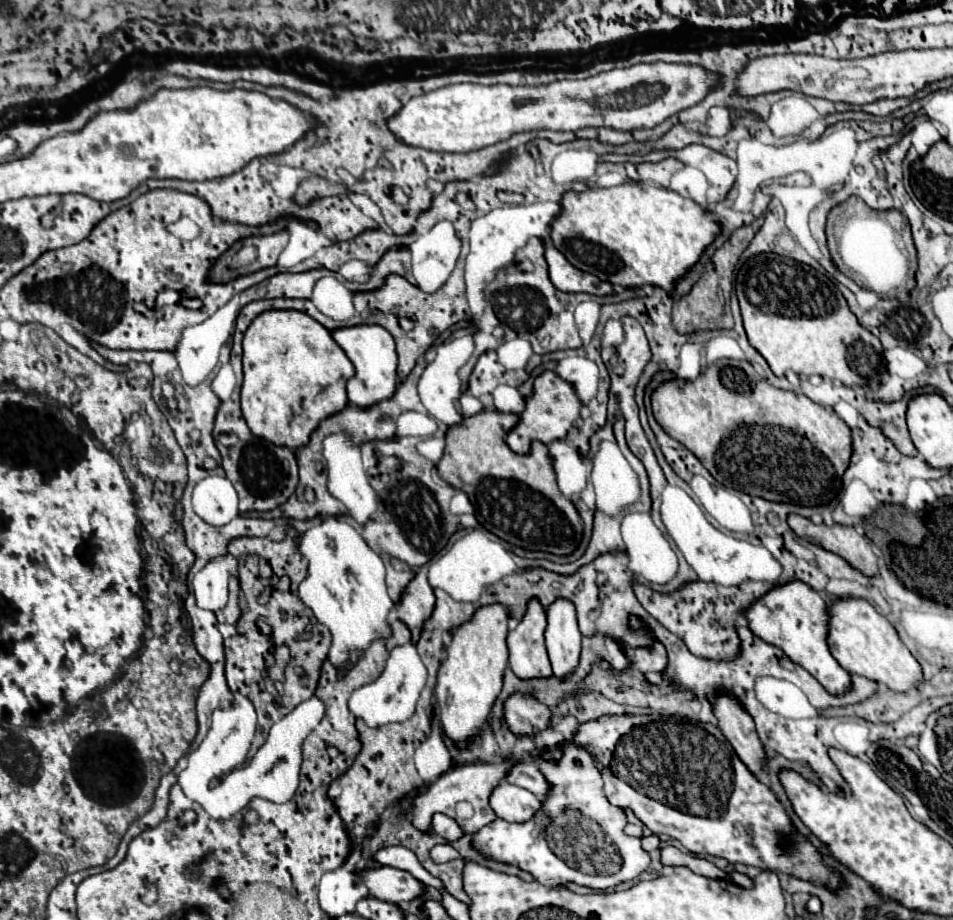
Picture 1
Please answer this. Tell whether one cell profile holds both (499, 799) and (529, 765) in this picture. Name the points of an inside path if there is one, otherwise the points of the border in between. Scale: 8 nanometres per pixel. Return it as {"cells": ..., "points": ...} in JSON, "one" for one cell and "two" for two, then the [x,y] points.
{"cells":"two","points":[[504,779],[506,782],[510,782],[510,784],[515,784],[520,788],[529,790],[541,801]]}

